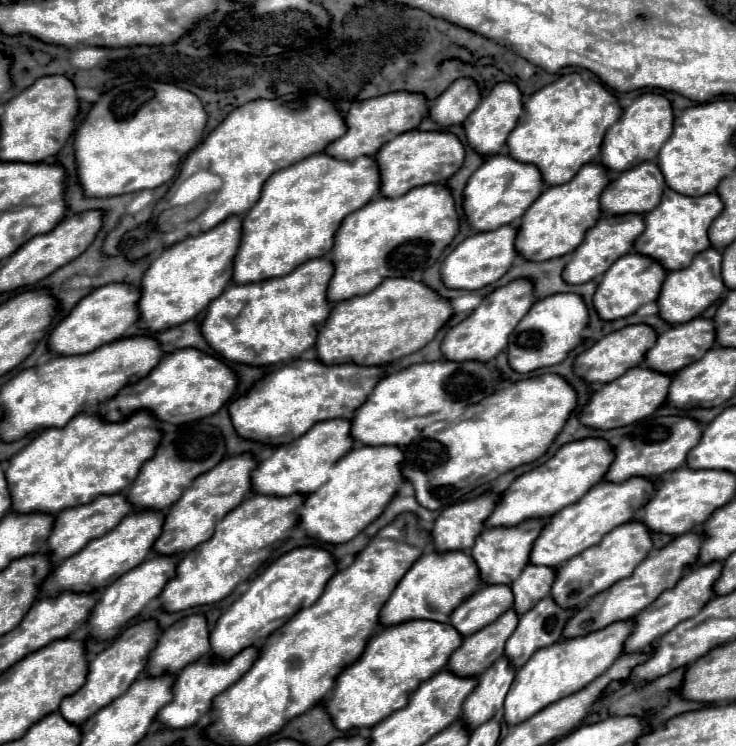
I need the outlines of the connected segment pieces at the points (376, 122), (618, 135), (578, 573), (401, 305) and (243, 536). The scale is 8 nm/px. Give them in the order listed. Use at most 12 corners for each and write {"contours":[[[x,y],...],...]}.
{"contours":[[[420,93],[358,101],[346,133],[324,149],[334,159],[374,157],[386,141],[418,127]],[[642,93],[606,131],[610,173],[652,161],[670,137],[670,101]],[[620,525],[556,569],[550,597],[580,607],[650,553],[646,525]],[[412,279],[332,305],[324,365],[386,365],[450,319]],[[248,495],[184,553],[164,613],[210,605],[296,527],[304,495]]]}

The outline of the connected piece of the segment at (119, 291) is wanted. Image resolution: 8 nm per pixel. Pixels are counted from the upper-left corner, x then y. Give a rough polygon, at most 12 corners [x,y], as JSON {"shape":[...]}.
{"shape":[[138,287],[94,289],[52,329],[48,351],[82,355],[138,321]]}

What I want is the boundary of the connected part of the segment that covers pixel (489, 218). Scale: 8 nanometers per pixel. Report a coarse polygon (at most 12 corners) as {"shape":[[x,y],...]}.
{"shape":[[486,157],[464,187],[476,231],[516,223],[542,193],[534,165]]}

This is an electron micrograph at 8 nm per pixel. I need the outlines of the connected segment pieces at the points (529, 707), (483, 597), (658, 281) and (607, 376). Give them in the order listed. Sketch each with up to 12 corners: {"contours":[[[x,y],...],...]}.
{"contours":[[[632,621],[538,649],[504,699],[506,725],[584,689]],[[484,585],[454,609],[450,625],[468,637],[512,607],[508,585]],[[628,253],[592,297],[602,321],[656,301],[666,271]],[[650,325],[598,339],[574,359],[574,375],[608,383],[642,363]]]}

